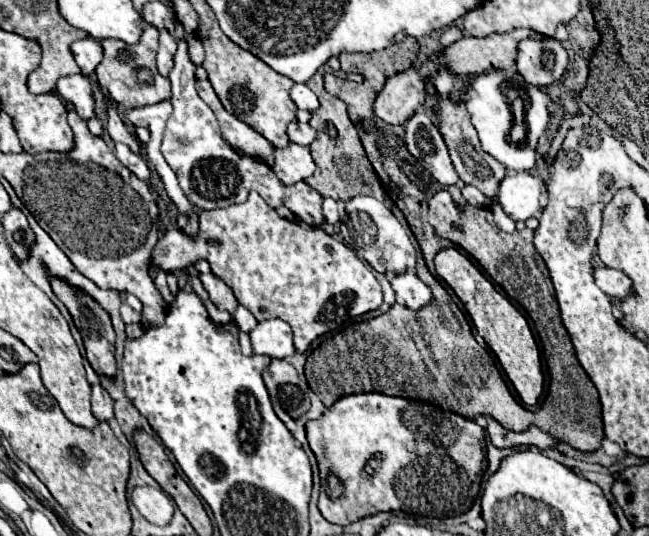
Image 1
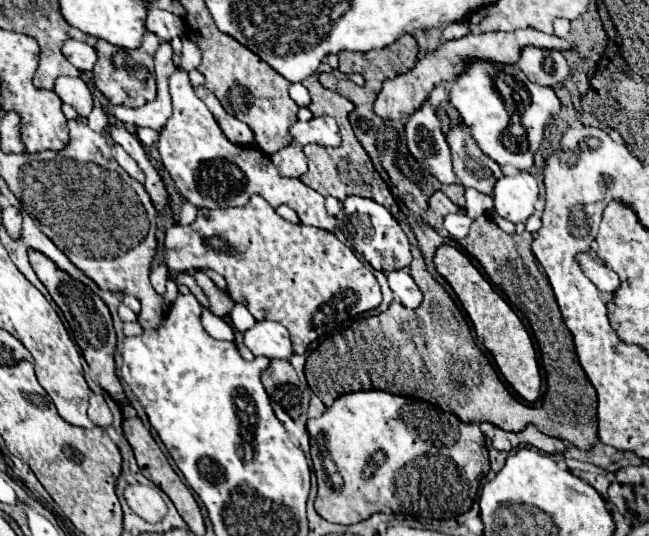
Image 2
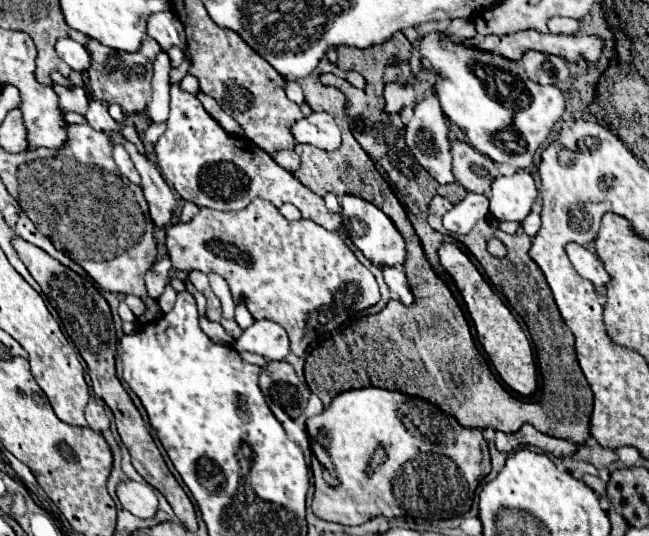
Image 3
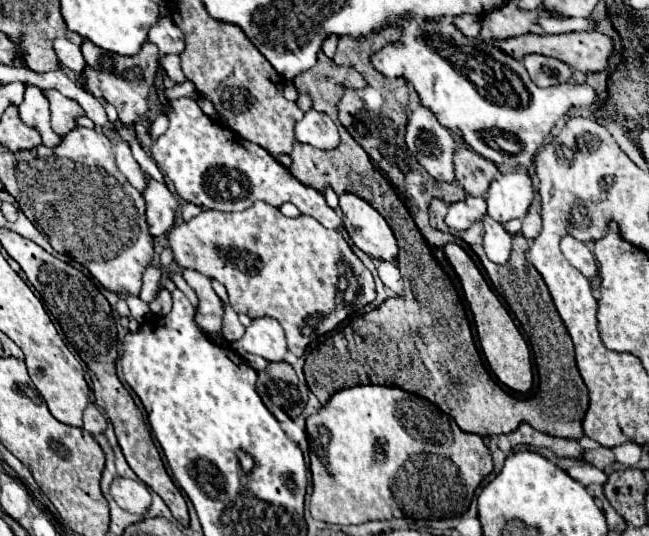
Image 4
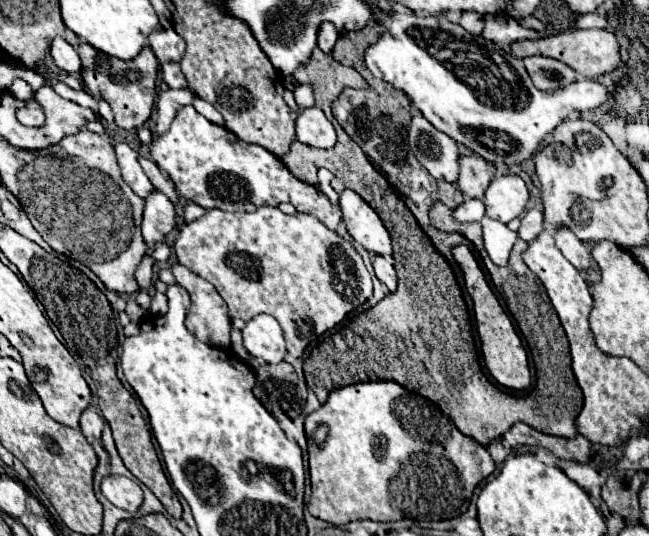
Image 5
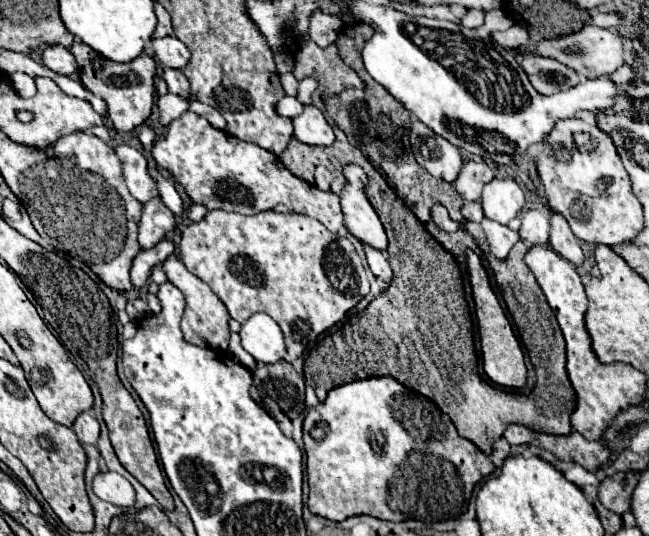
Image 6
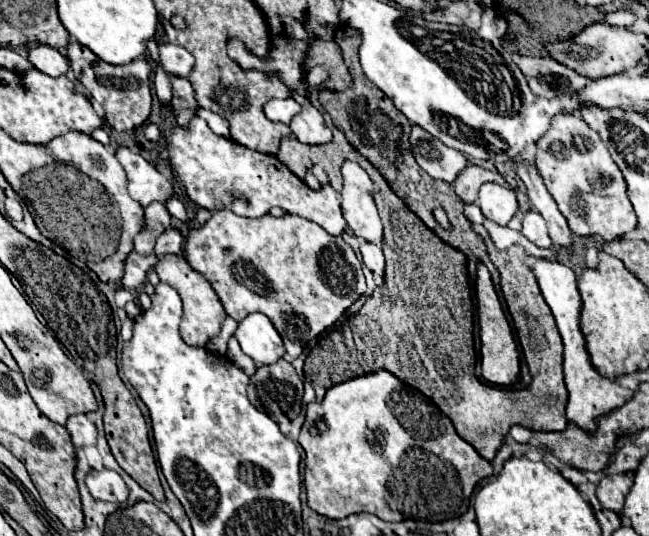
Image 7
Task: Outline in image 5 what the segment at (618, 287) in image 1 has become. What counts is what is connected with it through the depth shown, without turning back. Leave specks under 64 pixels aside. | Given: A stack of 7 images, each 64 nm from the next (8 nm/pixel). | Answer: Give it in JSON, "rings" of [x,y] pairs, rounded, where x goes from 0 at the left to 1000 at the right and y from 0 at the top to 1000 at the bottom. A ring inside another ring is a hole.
{"rings":[[[863,425],[857,437],[857,459],[869,474],[875,489],[881,489],[891,504],[906,504],[912,478],[897,448],[891,448],[875,425]]]}

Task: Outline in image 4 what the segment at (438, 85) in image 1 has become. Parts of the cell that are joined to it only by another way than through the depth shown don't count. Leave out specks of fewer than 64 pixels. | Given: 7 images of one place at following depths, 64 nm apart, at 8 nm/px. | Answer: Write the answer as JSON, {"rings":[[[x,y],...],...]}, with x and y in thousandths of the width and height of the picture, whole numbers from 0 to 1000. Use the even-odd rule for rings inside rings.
{"rings":[[[644,198],[626,235],[626,269],[650,313],[675,340],[700,340],[700,257],[659,201]]]}

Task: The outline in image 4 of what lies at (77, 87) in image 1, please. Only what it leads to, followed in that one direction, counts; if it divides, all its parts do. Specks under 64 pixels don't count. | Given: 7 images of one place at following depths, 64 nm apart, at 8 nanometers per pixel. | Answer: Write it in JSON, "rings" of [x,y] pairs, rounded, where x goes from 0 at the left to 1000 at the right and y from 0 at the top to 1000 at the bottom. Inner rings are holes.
{"rings":[[[69,168],[68,175],[77,194],[79,235],[92,254],[99,254],[117,235],[114,220],[129,216],[129,205],[117,187],[96,179],[89,168]]]}

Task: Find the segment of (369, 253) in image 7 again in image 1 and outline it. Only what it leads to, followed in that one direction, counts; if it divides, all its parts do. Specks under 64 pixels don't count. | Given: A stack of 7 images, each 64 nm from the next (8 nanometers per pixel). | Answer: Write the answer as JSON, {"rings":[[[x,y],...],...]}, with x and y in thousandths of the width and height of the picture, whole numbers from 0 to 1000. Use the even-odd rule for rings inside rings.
{"rings":[[[622,507],[607,515],[604,537],[610,545],[610,563],[622,567],[632,578],[647,578],[666,560],[666,541],[656,526],[650,526],[641,507]]]}

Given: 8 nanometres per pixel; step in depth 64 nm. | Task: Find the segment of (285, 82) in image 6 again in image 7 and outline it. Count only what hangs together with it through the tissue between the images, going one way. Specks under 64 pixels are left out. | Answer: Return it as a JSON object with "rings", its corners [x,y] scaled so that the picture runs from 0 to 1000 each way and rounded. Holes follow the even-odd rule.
{"rings":[[[451,168],[445,170],[447,179],[465,194],[465,209],[456,213],[447,228],[450,250],[468,269],[502,269],[502,265],[508,265],[512,246],[502,235],[493,205],[484,201],[471,179],[462,179]]]}

